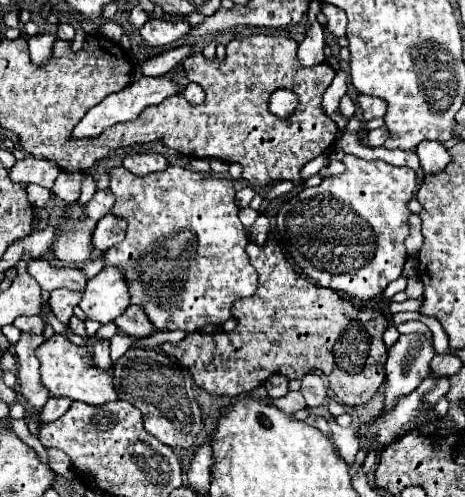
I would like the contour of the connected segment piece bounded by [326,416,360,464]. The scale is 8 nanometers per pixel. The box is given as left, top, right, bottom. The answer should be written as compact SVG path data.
M326 416L330 428L332 428L332 438L334 438L334 444L340 452L340 456L348 462L348 464L354 464L354 458L356 458L356 452L360 450L360 436L358 436L358 428L356 426L350 426L350 428L342 428L336 424L336 420L332 416Z

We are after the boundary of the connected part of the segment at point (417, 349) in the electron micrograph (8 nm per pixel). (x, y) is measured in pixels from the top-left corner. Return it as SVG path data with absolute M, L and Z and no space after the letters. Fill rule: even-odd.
M402 334L400 340L388 350L386 362L386 388L384 388L384 410L400 396L408 396L420 386L420 382L430 374L430 360L434 356L434 346L422 334Z

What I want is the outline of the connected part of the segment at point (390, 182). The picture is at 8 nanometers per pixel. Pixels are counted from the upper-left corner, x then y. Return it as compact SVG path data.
M344 156L346 172L338 176L326 176L320 186L320 202L316 196L296 194L290 198L276 216L278 238L284 252L312 278L318 286L344 292L354 300L370 300L384 292L384 288L402 274L406 262L404 238L408 236L408 216L410 210L406 202L412 198L416 188L416 174L412 168L398 168L382 160L362 160L358 156Z

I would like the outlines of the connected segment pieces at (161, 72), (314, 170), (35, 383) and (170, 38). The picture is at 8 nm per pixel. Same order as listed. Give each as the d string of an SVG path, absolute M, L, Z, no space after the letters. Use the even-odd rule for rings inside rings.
M182 44L178 48L166 50L166 52L154 56L154 58L148 58L148 60L140 62L140 70L142 70L144 76L166 76L178 64L182 64L190 54L192 54L192 46L190 44Z
M325 154L308 162L300 172L302 179L306 180L312 175L317 174L323 167L327 166L329 162L329 158Z
M24 332L22 334L22 338L18 340L18 344L14 346L14 352L16 352L16 376L18 376L18 388L20 388L20 392L22 392L22 396L28 400L28 404L34 408L34 414L36 414L36 418L38 418L38 422L42 424L42 420L40 420L40 410L44 408L44 404L48 402L48 398L50 398L50 392L44 388L44 384L42 384L42 380L40 380L40 362L38 362L38 358L36 358L36 354L34 354L34 350L40 346L44 342L44 336L36 336L36 334L28 334L28 332Z
M148 20L140 28L140 36L150 46L166 46L166 44L172 44L172 42L180 40L190 30L192 30L192 26L186 20L176 20L176 22L168 22L168 20Z

